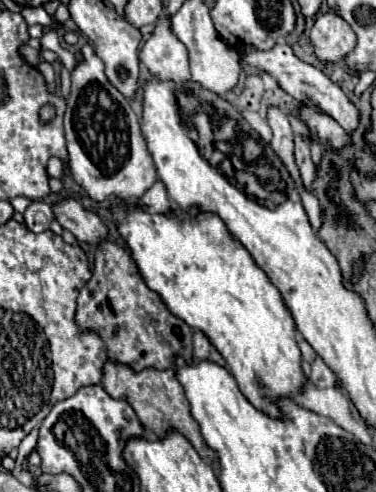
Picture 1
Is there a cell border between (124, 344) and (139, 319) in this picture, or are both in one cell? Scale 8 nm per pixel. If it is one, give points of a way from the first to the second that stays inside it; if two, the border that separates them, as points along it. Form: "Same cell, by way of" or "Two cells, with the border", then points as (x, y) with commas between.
Same cell, by way of (131, 331)

